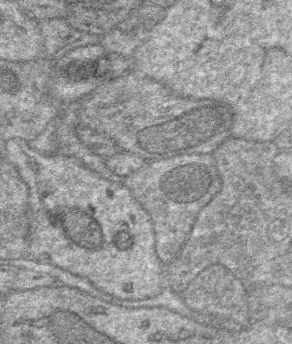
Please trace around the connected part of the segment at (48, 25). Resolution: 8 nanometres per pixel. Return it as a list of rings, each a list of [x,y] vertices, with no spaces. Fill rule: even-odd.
[[[64,18],[47,19],[39,22],[43,39],[43,56],[59,58],[80,46],[97,44],[100,36],[73,28]]]

